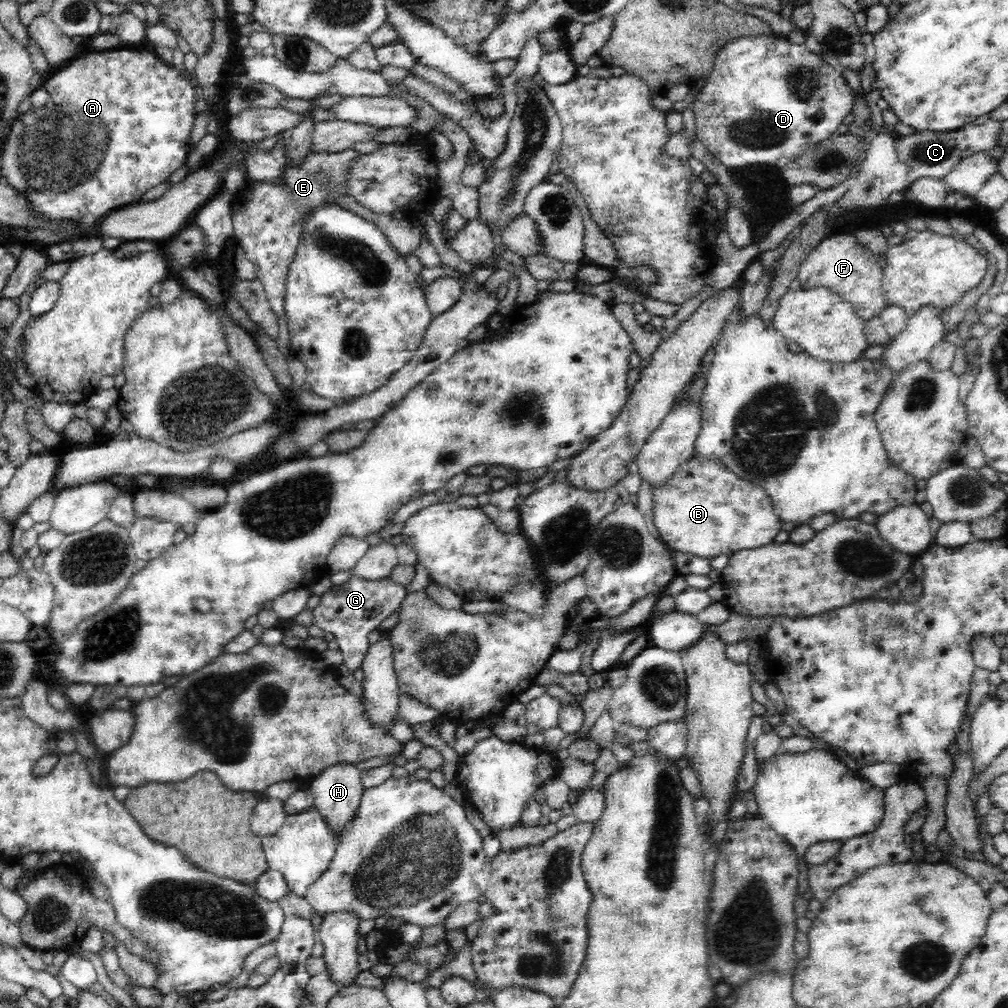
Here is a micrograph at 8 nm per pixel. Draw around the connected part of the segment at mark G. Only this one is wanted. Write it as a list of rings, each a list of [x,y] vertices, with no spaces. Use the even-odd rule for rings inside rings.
[[[358,576],[344,578],[340,585],[332,585],[328,592],[320,595],[320,603],[313,612],[313,624],[324,632],[331,632],[343,654],[343,663],[352,673],[361,668],[370,641],[368,634],[379,628],[379,624],[392,616],[406,600],[407,587],[396,582],[393,577],[377,581],[362,579]]]

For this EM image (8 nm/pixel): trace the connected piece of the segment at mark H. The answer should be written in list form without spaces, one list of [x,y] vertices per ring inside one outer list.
[[[338,763],[331,767],[326,767],[317,777],[314,777],[309,790],[313,794],[313,807],[320,812],[320,815],[328,823],[328,827],[333,831],[333,835],[340,836],[348,828],[348,823],[356,820],[356,812],[360,810],[361,796],[364,792],[364,786],[360,779],[361,771],[356,765],[350,763]]]

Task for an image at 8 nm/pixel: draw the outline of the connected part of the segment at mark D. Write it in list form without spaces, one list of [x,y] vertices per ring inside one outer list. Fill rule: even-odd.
[[[772,33],[758,34],[758,36],[742,36],[732,40],[730,44],[724,45],[724,48],[717,52],[716,60],[712,68],[712,74],[707,76],[708,84],[701,88],[695,103],[693,104],[694,118],[697,129],[697,138],[725,167],[736,172],[736,168],[752,166],[752,164],[770,164],[778,166],[780,162],[792,160],[793,157],[802,156],[808,148],[818,144],[820,140],[826,140],[838,130],[839,126],[847,114],[852,112],[854,106],[854,92],[848,84],[846,77],[842,75],[842,69],[828,64],[821,55],[809,51],[806,45],[793,44],[786,37],[780,37]]]

